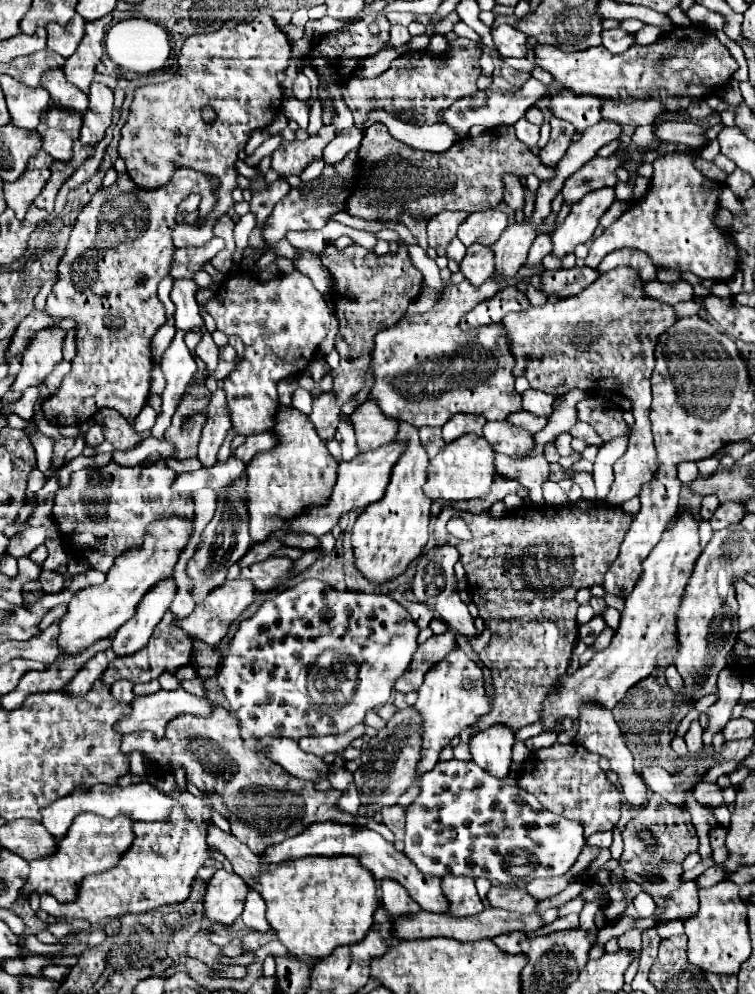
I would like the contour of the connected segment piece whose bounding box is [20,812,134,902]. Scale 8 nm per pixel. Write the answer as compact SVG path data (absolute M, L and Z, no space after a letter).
M80 814L74 818L68 834L64 840L60 840L56 854L32 860L30 862L30 876L26 884L22 886L20 894L28 898L30 894L50 894L58 902L74 902L78 896L78 886L82 884L82 878L90 874L102 874L116 866L118 858L122 858L122 852L126 852L132 846L134 832L132 832L132 820L128 816L120 818L102 818L94 814Z

